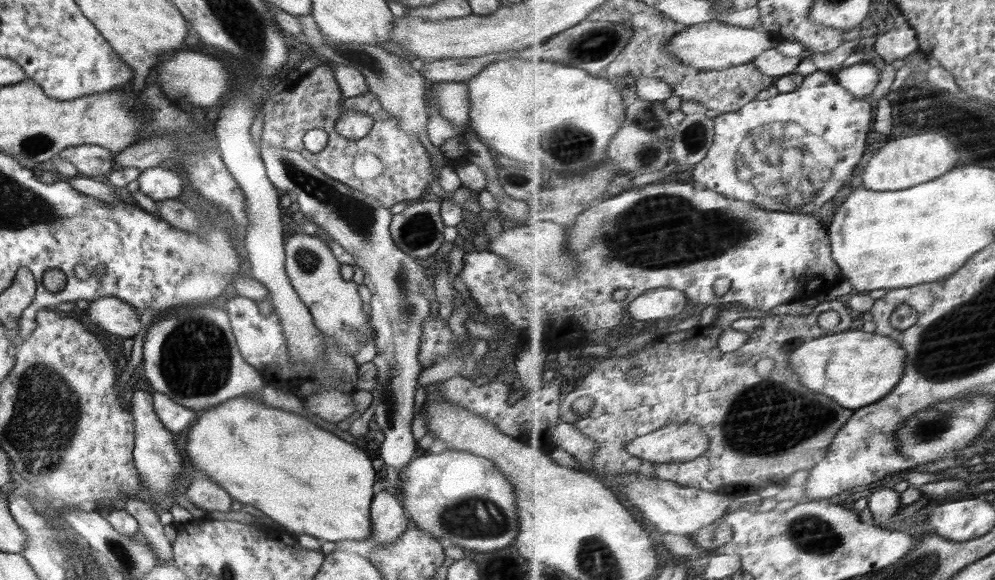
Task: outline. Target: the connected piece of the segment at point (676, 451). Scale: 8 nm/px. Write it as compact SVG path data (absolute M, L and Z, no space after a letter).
M671 424L664 429L653 431L644 438L627 444L627 451L634 456L656 463L688 462L704 456L710 448L710 436L704 428L696 424Z

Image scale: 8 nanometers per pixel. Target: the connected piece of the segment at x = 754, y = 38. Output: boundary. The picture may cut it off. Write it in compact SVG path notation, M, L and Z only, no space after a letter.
M716 21L688 27L671 40L667 50L671 50L671 54L675 54L682 62L700 70L728 70L752 63L761 54L775 49L780 44L781 39L764 29L752 30L752 28L742 28L742 26L732 26L732 24Z

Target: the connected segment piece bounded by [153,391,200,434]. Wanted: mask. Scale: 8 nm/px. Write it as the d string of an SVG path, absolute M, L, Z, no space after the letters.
M157 391L154 392L153 400L156 416L172 434L184 431L184 428L190 428L200 413L174 403L168 396Z

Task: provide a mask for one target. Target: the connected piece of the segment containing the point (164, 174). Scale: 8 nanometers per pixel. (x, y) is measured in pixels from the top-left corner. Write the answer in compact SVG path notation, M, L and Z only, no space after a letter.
M162 167L143 170L137 180L139 190L154 201L176 198L185 182L175 171Z

